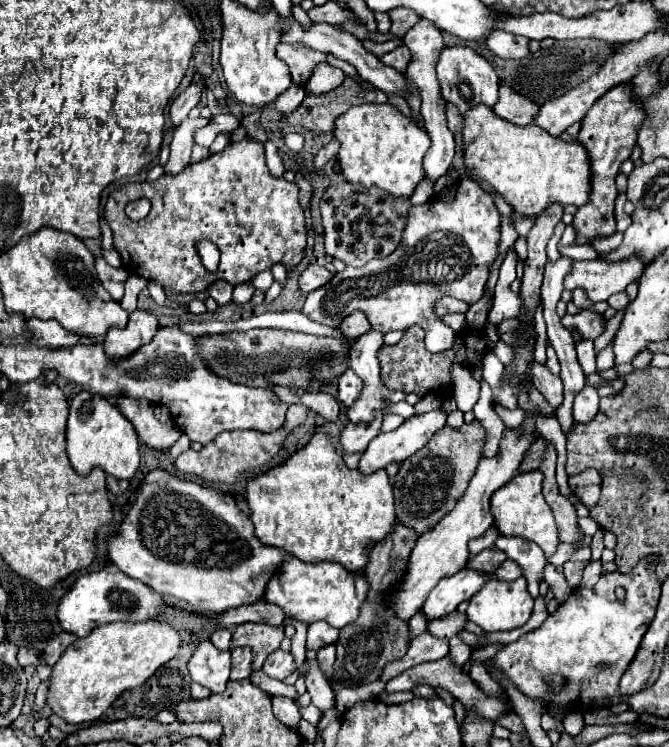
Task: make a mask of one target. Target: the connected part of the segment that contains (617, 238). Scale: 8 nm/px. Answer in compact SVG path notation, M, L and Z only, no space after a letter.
M615 232L613 236L599 236L597 240L591 240L589 244L597 250L597 252L611 252L613 248L617 248L619 244L621 244L621 240L623 240L623 234L621 232Z

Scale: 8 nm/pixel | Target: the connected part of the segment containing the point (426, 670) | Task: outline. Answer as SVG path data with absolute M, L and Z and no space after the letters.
M441 658L441 660L435 660L435 662L425 662L425 664L417 664L409 670L405 670L403 674L395 676L393 680L387 682L387 692L401 692L401 690L413 690L415 686L419 684L429 684L433 688L443 688L447 690L453 698L457 698L465 708L477 708L477 712L481 712L481 716L487 716L489 720L495 720L497 716L503 716L509 712L509 706L501 700L495 700L495 698L489 698L485 696L475 684L473 680L461 672L461 668L455 668L451 664L449 658Z

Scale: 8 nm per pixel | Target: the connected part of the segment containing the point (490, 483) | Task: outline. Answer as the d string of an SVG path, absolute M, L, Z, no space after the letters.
M533 386L529 388L529 402L535 406L535 410L525 410L525 420L521 422L521 426L505 428L501 442L499 442L497 456L493 456L493 458L483 456L479 460L475 474L471 476L463 496L457 500L453 510L447 512L429 532L419 536L419 540L409 556L409 572L403 580L401 590L397 592L397 596L393 600L393 610L403 620L409 620L421 608L421 604L425 602L425 596L437 586L437 582L443 576L451 576L457 570L465 568L465 564L469 560L469 548L467 548L469 540L481 536L493 524L493 516L489 512L489 498L495 490L499 490L501 486L505 486L509 480L513 480L519 474L519 466L535 440L535 430L537 430L535 416L543 416L543 418L555 416L553 406Z

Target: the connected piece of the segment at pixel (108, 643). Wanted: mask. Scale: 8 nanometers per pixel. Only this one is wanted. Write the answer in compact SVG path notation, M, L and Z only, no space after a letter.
M159 618L105 624L105 628L97 628L97 632L91 632L85 640L77 638L53 666L47 704L53 714L61 716L69 724L93 722L117 700L121 692L143 684L159 666L177 656L179 648L179 632Z

